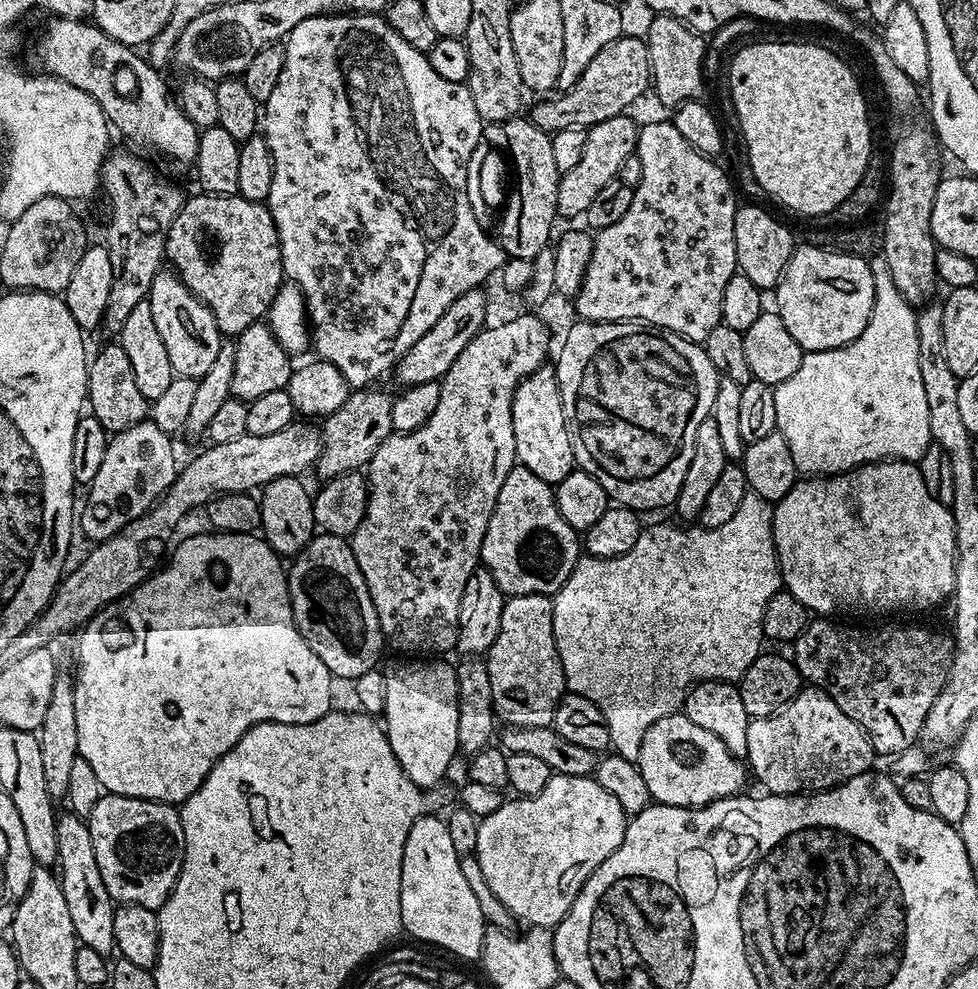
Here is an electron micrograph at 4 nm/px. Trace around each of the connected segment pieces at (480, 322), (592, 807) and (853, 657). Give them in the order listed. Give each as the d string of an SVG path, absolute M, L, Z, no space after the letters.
M472 288L462 294L445 310L442 318L438 318L438 322L434 322L434 326L430 326L430 330L426 330L426 334L422 334L406 354L402 354L394 369L394 377L400 386L443 381L458 354L462 354L462 350L466 350L472 339L486 327L484 319L488 316L488 300L482 293L480 288Z
M552 775L545 788L533 796L508 798L494 814L483 817L478 826L478 842L474 855L482 868L490 890L517 921L525 920L531 927L555 929L568 911L574 906L574 898L582 890L588 876L622 846L628 820L622 806L618 806L610 793L602 790L592 776Z
M812 618L804 633L791 645L790 652L801 677L811 687L820 688L858 726L868 733L873 753L888 758L905 752L920 739L922 722L934 706L934 698L942 694L952 665L954 640L944 632L931 632L928 628L847 628L835 624L832 618Z

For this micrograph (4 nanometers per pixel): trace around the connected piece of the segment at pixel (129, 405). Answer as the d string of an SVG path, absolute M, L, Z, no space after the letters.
M112 342L105 348L100 348L96 352L96 357L89 359L86 364L86 404L90 409L90 414L102 422L104 429L109 434L115 434L134 426L138 422L149 419L150 401L138 390L138 385L134 379L134 370L130 367L130 358L126 355L126 350L118 342Z

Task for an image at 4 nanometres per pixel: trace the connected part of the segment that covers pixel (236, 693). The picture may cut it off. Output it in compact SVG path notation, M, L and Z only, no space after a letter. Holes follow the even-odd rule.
M215 530L200 532L197 536L188 536L180 545L173 547L170 559L159 570L143 580L138 587L121 600L107 604L102 611L96 613L79 633L80 645L76 648L76 668L74 667L74 715L78 721L79 759L90 762L94 774L98 774L98 782L102 782L105 793L113 796L129 796L143 800L157 800L159 804L179 806L190 798L202 786L202 782L210 774L220 756L226 754L256 724L274 722L275 724L309 724L333 711L332 672L310 650L306 638L292 621L292 603L288 597L288 577L281 557L268 545L268 541L260 534L247 532L218 532ZM215 564L224 564L228 573L224 576L224 584L215 584L208 577L208 571Z

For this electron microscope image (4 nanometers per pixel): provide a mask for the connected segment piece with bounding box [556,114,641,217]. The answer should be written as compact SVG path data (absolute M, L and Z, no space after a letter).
M625 114L615 116L614 118L606 118L606 122L598 122L593 128L587 129L588 137L586 138L586 146L582 150L582 159L579 160L571 170L563 172L560 177L556 211L561 217L583 217L588 211L590 202L594 202L594 197L597 196L598 190L602 190L602 186L606 186L606 182L617 179L617 177L621 175L620 167L622 167L628 159L633 159L636 143L640 141L641 125L639 123L635 124L630 117L631 115Z

